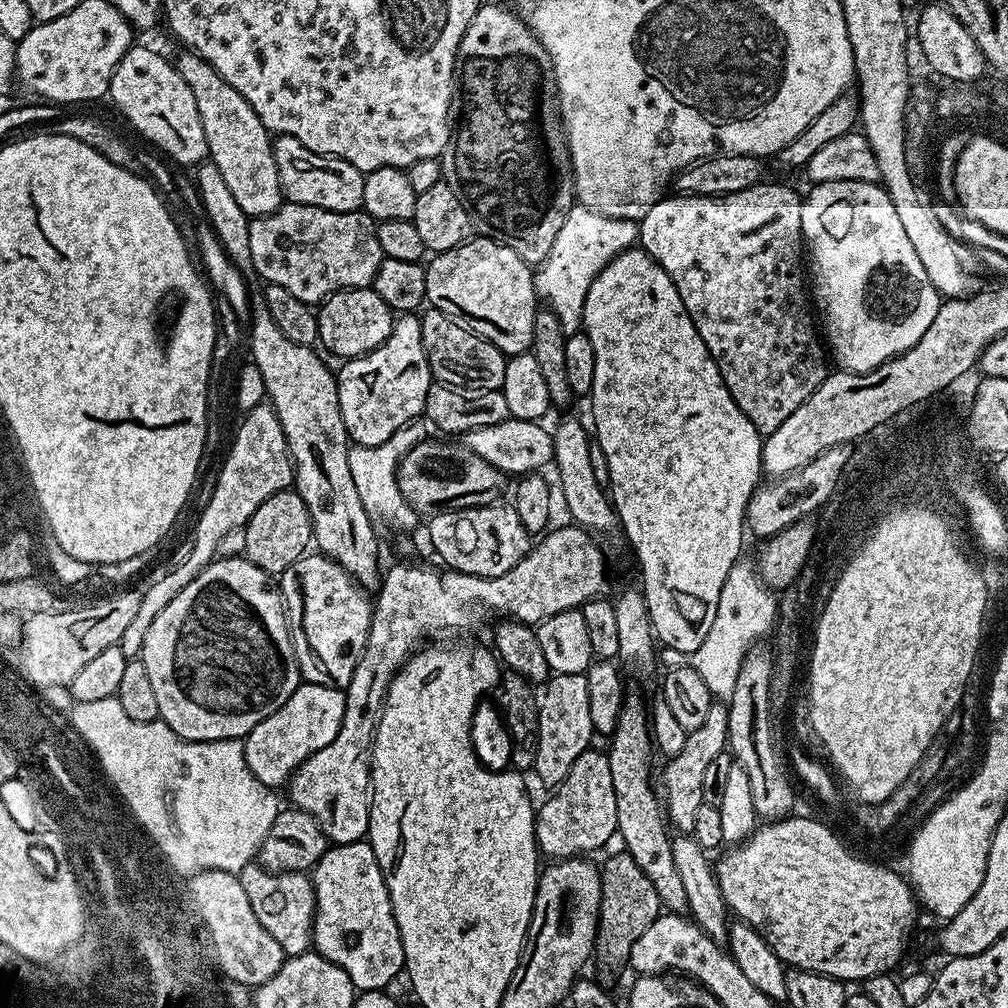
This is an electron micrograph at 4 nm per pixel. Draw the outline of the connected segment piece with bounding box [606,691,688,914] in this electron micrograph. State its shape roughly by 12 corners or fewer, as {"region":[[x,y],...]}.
{"region":[[629,691],[606,755],[619,839],[669,913],[688,912],[648,766],[646,700]]}

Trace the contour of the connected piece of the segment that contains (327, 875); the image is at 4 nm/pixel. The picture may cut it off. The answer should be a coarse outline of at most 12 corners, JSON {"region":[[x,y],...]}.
{"region":[[372,845],[310,875],[312,948],[357,993],[387,989],[404,947]]}

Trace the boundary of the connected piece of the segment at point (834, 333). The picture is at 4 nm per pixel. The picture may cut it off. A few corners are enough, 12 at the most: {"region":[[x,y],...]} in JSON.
{"region":[[879,183],[802,200],[810,296],[847,372],[914,347],[942,297]]}

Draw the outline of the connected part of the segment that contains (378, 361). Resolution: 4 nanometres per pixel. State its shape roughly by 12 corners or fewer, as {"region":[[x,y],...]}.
{"region":[[416,314],[335,373],[353,445],[424,415],[434,383]]}

